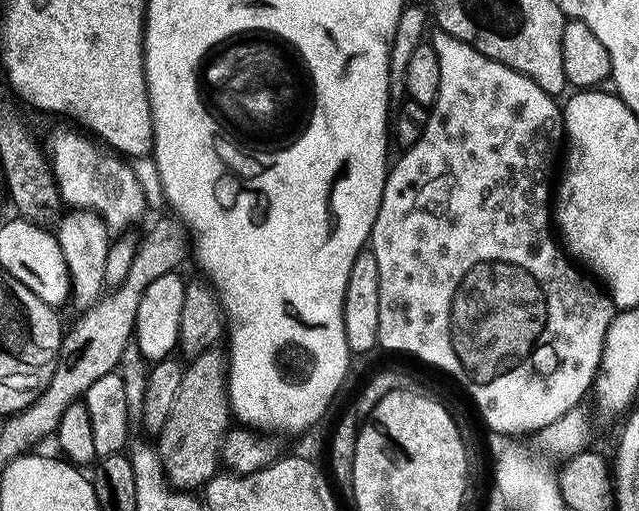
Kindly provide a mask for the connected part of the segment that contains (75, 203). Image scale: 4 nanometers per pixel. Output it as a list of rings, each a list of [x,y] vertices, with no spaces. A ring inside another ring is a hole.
[[[78,130],[75,131],[61,132],[52,141],[52,153],[49,153],[62,202],[71,209],[98,212],[111,229],[127,227],[130,223],[137,222],[143,211],[148,210],[148,205],[147,195],[137,181],[134,166],[90,138],[87,140],[78,135],[81,134]]]

